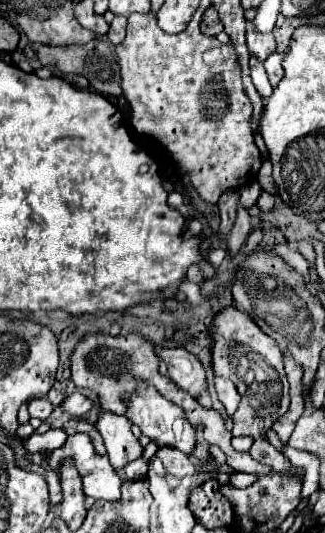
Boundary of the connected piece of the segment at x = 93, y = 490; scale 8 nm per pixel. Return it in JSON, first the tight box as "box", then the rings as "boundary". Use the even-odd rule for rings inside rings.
{"box":[26,433,122,501],"boundary":[[[76,433],[76,435],[70,435],[66,439],[66,443],[54,451],[48,451],[46,455],[44,453],[26,453],[26,459],[34,465],[40,465],[44,467],[44,459],[48,459],[48,469],[52,469],[56,475],[60,475],[60,463],[66,461],[66,459],[72,459],[74,465],[78,467],[78,473],[82,477],[82,491],[86,497],[94,497],[94,499],[108,499],[108,501],[118,501],[120,499],[120,485],[122,485],[122,479],[118,477],[118,473],[112,469],[110,461],[106,455],[98,455],[94,451],[94,445],[92,445],[92,439],[86,435],[86,433]]]}

